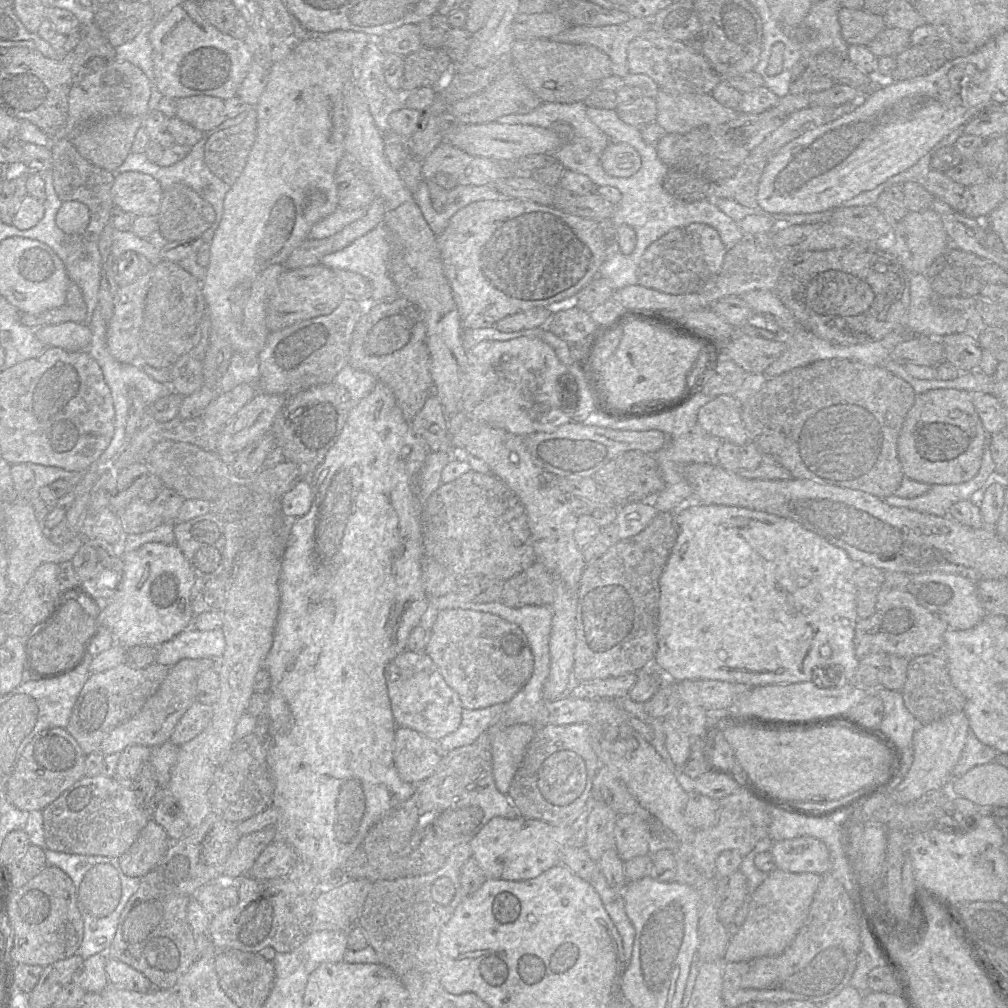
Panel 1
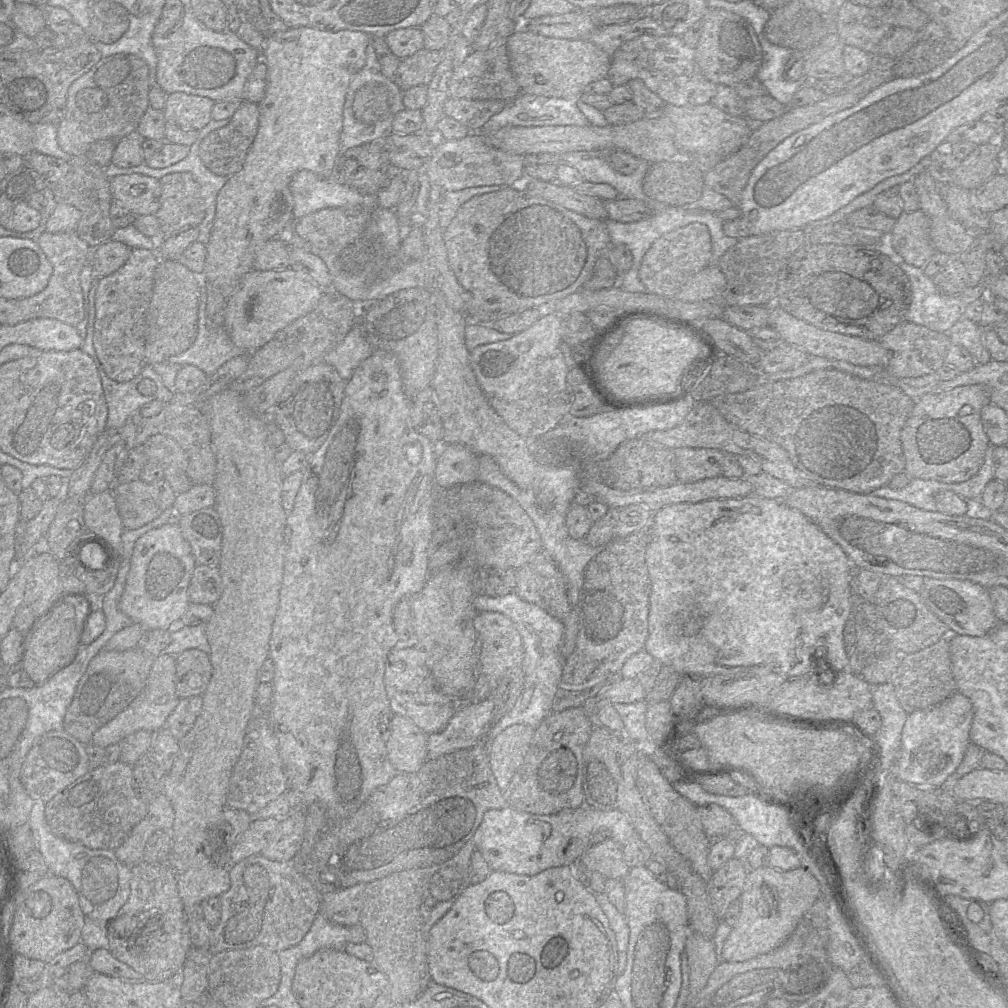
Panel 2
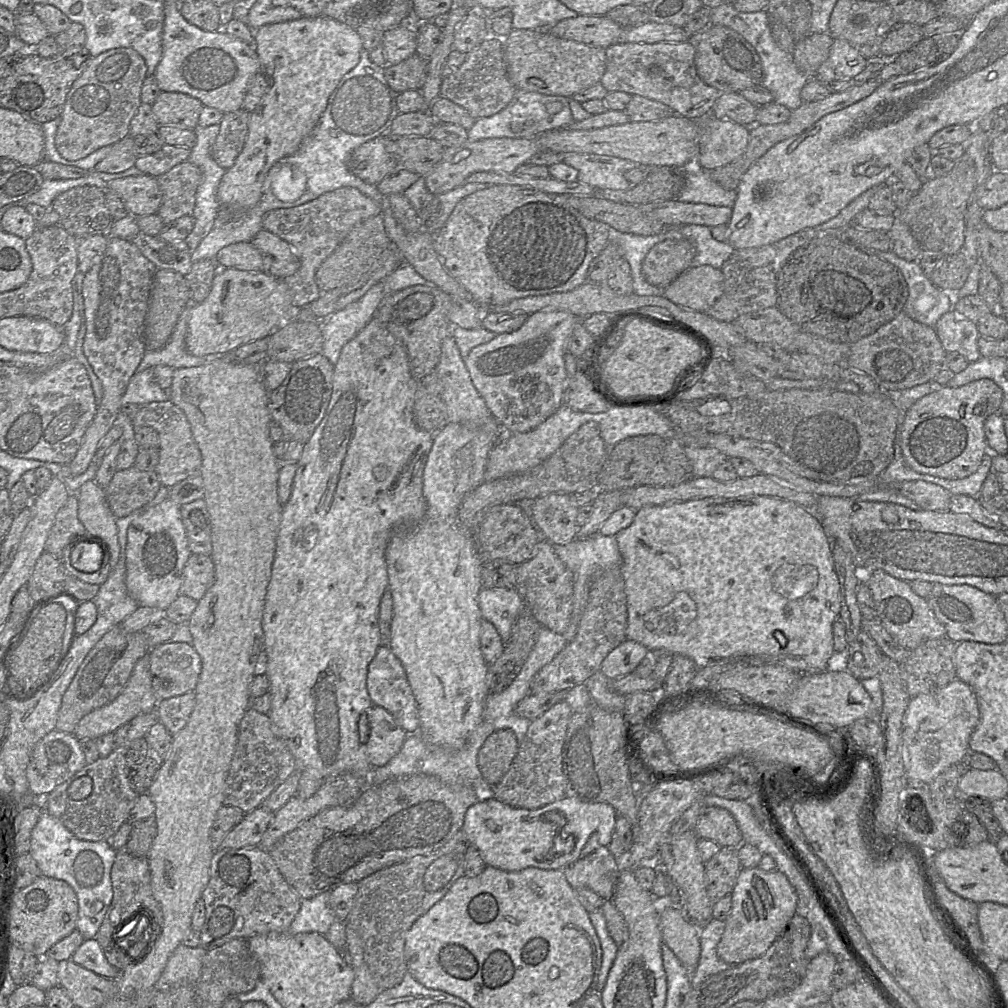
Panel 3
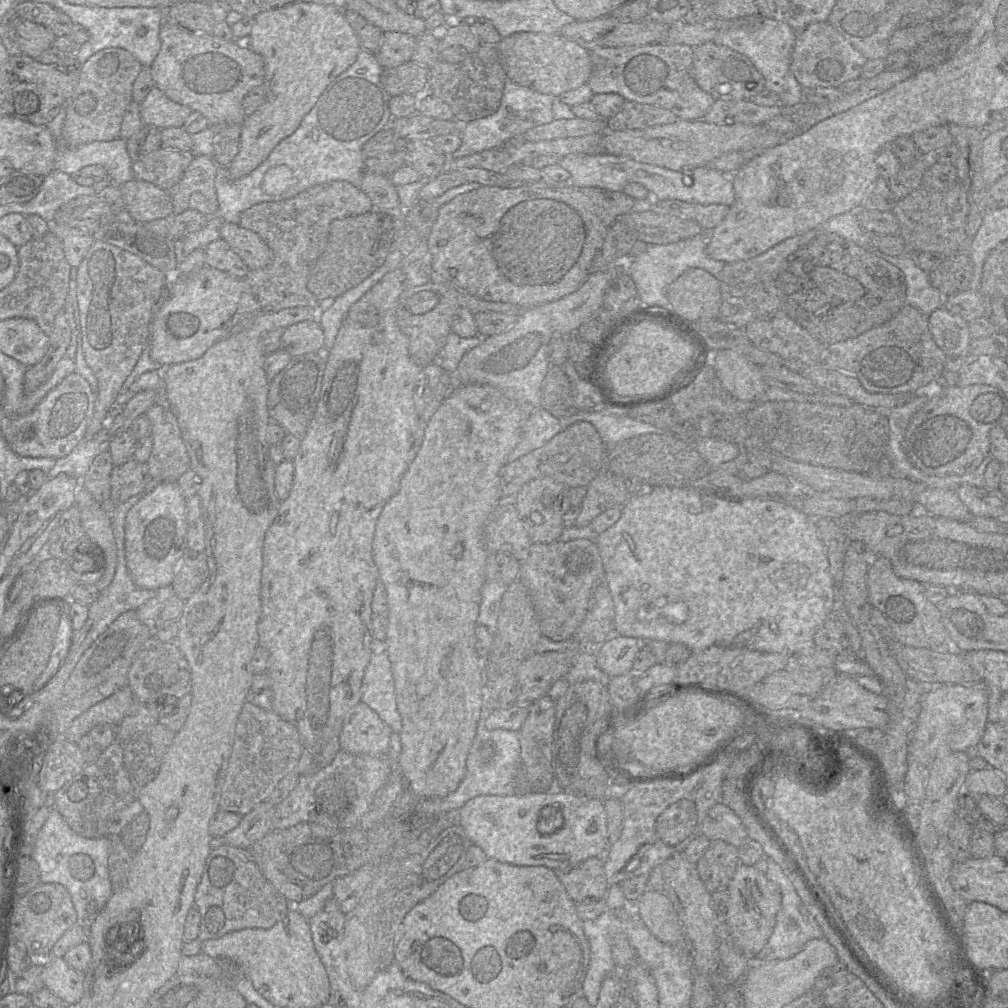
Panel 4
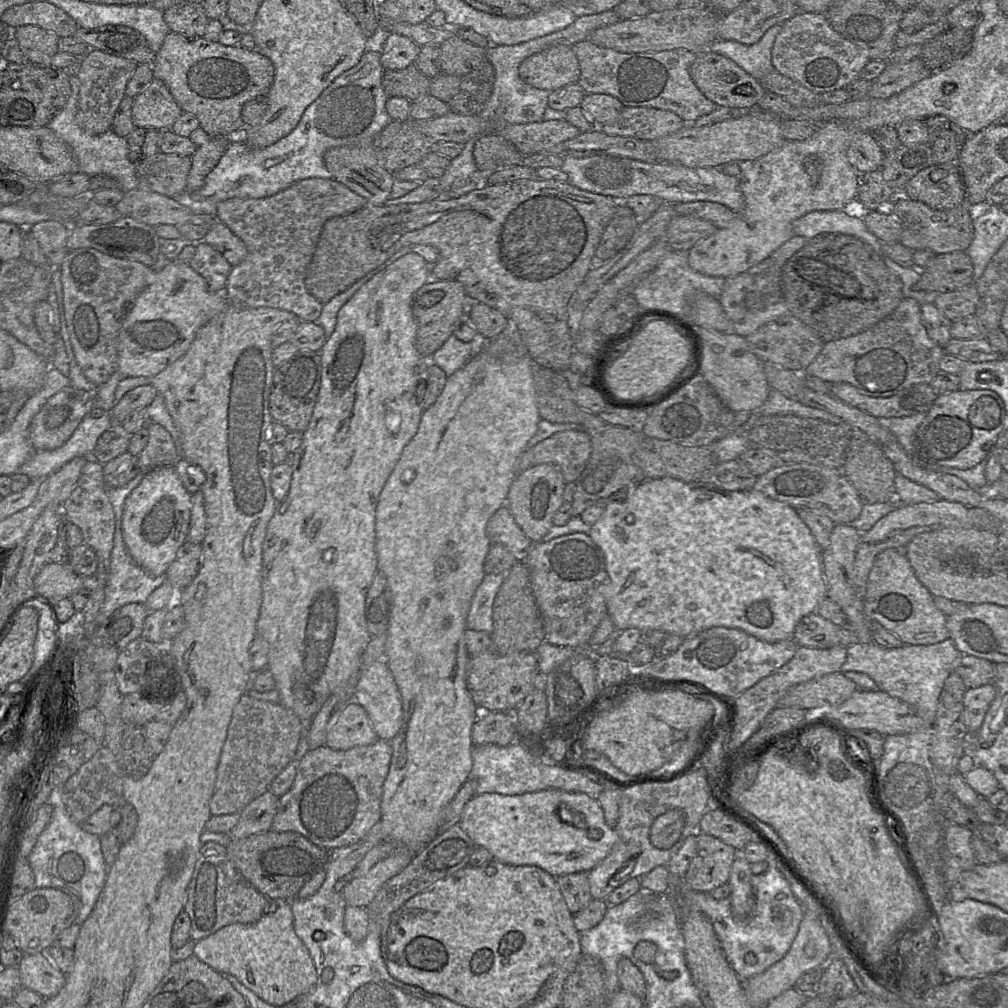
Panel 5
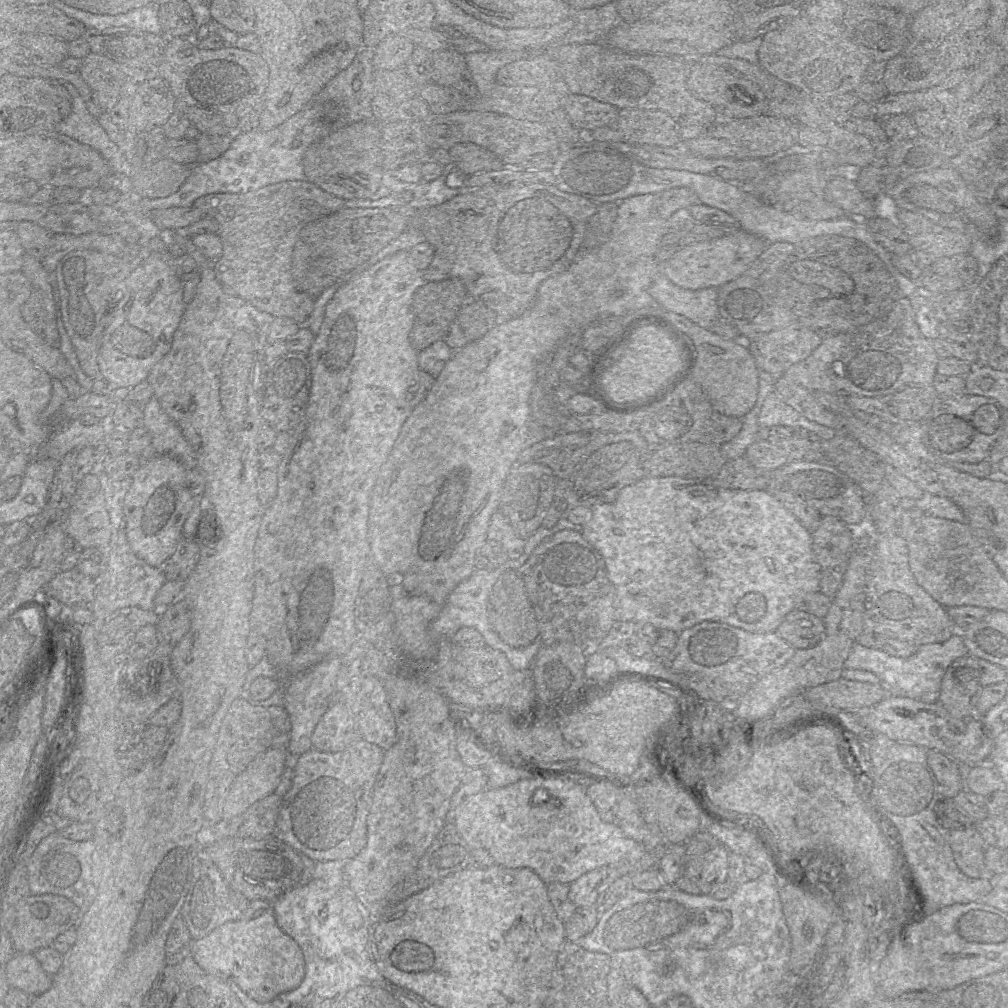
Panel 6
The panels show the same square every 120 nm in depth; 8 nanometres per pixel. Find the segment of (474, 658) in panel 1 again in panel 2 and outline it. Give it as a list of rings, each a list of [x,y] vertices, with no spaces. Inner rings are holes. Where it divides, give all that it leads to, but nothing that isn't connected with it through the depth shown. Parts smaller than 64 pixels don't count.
[[[478,612],[474,627],[480,640],[480,674],[472,690],[471,702],[479,702],[490,697],[499,679],[510,668],[521,666],[524,657],[522,638],[512,621],[498,612]]]

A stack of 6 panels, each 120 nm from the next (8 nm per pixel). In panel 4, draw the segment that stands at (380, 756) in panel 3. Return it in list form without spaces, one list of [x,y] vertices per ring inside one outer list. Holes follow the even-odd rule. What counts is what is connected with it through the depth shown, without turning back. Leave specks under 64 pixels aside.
[[[360,702],[345,717],[338,741],[342,750],[352,754],[387,756],[392,731],[375,711]]]

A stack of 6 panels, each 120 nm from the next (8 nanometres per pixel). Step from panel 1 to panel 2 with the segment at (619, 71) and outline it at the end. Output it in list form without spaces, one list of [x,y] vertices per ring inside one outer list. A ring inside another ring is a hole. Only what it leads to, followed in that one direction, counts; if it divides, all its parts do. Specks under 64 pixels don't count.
[[[650,16],[624,24],[598,27],[588,41],[612,57],[625,42],[642,35],[665,36],[670,32]]]

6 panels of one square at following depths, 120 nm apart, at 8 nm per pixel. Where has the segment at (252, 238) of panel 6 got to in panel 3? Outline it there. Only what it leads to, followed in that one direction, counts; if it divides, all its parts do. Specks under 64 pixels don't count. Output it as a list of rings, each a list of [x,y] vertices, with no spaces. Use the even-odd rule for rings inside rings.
[[[341,187],[302,205],[273,209],[265,214],[263,229],[289,243],[300,260],[299,269],[283,279],[289,288],[292,306],[301,308],[320,297],[316,272],[321,264],[358,223],[379,214],[382,214],[381,205],[354,187]]]

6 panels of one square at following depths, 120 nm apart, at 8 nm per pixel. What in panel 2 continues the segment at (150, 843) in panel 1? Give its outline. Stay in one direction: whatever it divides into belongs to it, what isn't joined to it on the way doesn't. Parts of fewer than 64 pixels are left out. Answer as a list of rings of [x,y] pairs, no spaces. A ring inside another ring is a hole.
[[[143,819],[134,826],[126,840],[114,851],[117,859],[132,867],[144,862],[145,846],[150,836],[159,828]]]

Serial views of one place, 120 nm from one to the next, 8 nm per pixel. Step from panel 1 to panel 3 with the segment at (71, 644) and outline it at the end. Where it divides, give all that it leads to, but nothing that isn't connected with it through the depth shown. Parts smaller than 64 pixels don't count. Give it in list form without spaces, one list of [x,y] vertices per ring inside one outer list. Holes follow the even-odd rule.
[[[50,604],[33,614],[23,637],[5,658],[10,679],[22,685],[28,695],[33,695],[50,679],[65,657],[63,637],[66,617],[66,609],[58,604]]]

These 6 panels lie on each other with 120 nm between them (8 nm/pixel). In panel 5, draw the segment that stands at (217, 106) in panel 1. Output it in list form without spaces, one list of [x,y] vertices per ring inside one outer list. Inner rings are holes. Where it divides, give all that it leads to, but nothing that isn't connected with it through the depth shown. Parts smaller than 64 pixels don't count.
[[[156,78],[133,98],[132,121],[135,127],[159,131],[171,129],[182,113],[166,85]]]

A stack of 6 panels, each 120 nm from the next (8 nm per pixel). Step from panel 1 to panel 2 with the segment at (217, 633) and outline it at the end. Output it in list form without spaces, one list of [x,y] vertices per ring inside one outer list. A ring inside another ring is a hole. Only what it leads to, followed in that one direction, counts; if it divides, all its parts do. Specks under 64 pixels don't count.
[[[205,624],[196,626],[176,625],[170,630],[170,641],[163,653],[177,656],[187,649],[198,649],[210,653],[210,646],[205,635]]]

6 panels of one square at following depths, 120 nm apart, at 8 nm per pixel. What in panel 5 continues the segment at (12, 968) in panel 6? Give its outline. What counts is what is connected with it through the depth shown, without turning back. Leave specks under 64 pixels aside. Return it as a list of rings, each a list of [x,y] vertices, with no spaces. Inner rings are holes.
[[[46,953],[25,954],[18,969],[22,986],[45,999],[56,996],[66,982],[66,974],[56,967]]]

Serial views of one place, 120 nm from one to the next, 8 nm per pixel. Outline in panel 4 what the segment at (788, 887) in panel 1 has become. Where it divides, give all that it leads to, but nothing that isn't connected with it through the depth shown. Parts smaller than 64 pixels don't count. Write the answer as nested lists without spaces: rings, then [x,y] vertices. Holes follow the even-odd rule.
[[[740,863],[727,891],[729,900],[723,920],[735,947],[746,957],[753,958],[763,949],[773,932],[776,916],[781,908],[781,890],[765,873]]]

